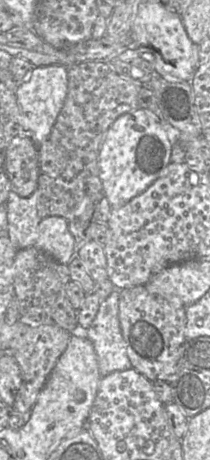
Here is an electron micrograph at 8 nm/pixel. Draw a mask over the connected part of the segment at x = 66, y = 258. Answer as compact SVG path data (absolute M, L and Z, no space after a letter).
M50 216L41 219L36 246L59 263L68 265L76 256L76 242L66 219Z

